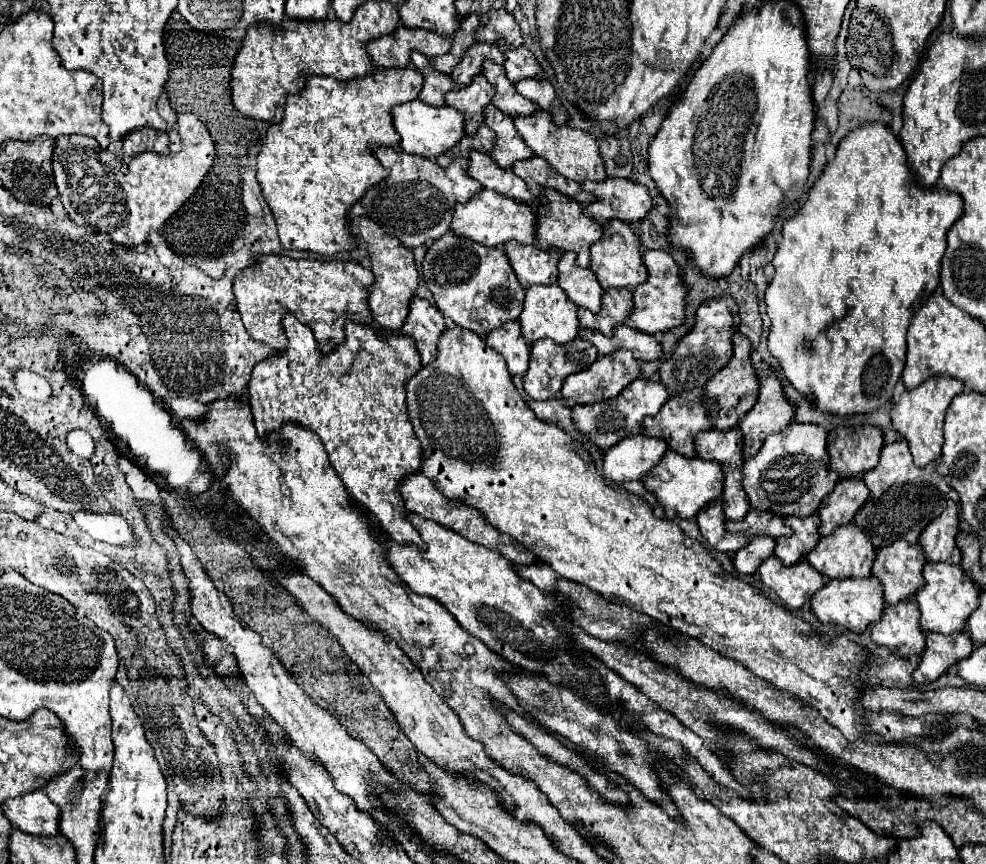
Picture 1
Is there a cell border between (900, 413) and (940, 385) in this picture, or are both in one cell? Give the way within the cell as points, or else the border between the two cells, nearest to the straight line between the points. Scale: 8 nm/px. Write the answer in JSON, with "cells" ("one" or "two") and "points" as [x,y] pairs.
{"cells":"one","points":[[916,408],[933,404]]}

